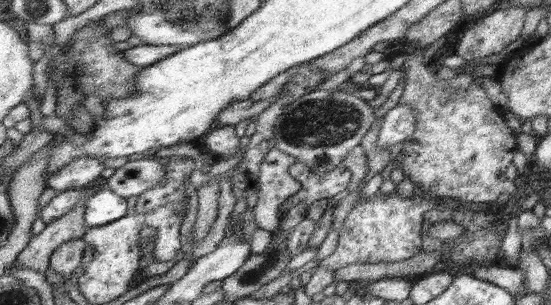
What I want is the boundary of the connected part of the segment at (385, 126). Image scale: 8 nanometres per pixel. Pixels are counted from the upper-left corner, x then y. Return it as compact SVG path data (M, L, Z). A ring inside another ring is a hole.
M397 105L390 109L383 119L375 146L380 150L389 150L391 145L403 142L415 131L415 115L417 111L407 105Z

